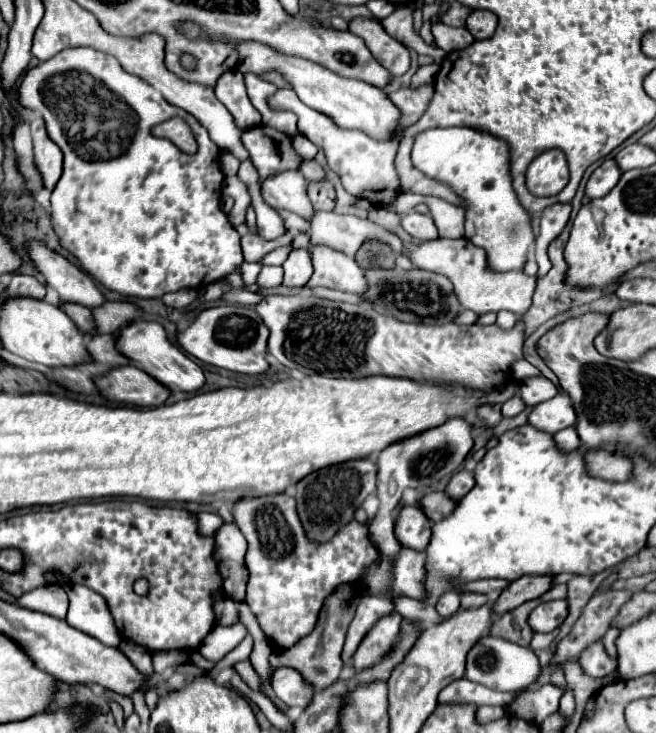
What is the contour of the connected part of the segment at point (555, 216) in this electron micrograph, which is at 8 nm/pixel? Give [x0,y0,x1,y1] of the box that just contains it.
[535,203,571,275]

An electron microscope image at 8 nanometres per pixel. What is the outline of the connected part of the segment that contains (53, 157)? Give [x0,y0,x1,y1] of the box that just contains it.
[31,115,63,189]

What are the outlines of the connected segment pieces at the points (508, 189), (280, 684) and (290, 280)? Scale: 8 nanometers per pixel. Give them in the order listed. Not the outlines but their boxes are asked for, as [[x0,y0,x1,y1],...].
[[411,127,535,273],[271,667,313,709],[285,249,313,287]]

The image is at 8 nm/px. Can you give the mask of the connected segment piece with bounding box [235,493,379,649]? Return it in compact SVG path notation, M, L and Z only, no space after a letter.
M285 493L235 503L235 523L241 529L241 533L245 535L247 545L249 545L247 553L245 553L245 565L249 571L245 603L257 615L261 629L265 631L265 635L269 637L269 641L275 649L287 649L287 647L295 645L295 641L305 637L315 627L323 599L341 583L359 587L365 567L371 565L379 555L379 551L375 549L375 545L367 533L369 525L359 523L357 519L351 519L347 525L343 525L339 529L339 533L335 533L335 537L329 539L327 543L311 541L299 519L295 499Z

